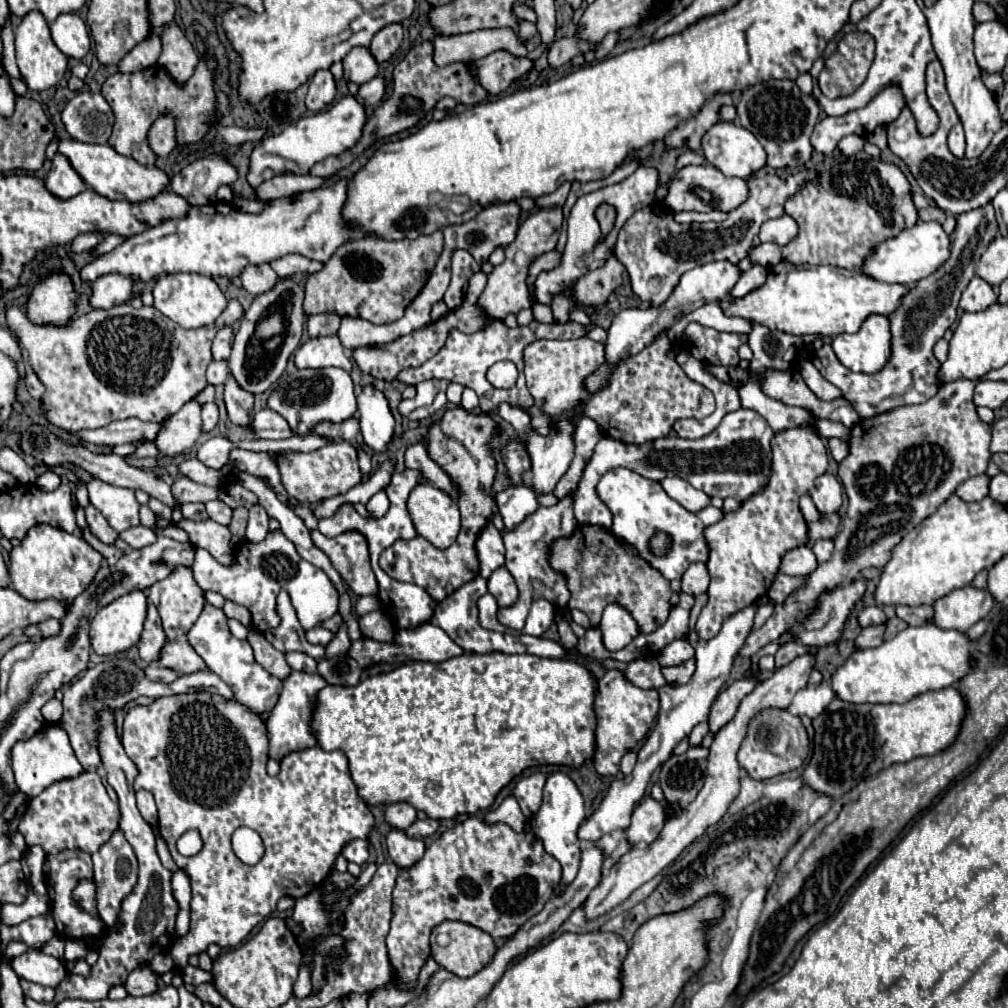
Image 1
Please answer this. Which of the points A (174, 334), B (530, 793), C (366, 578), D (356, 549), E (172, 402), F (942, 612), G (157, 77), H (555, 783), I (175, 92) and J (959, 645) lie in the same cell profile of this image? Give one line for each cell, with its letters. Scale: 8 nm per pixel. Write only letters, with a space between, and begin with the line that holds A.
A E
B
C D
F
G I
H
J

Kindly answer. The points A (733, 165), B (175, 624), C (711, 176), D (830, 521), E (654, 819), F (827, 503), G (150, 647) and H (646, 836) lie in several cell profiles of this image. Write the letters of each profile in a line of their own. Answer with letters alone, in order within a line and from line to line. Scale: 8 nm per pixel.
A
B
C
D
E H
F
G

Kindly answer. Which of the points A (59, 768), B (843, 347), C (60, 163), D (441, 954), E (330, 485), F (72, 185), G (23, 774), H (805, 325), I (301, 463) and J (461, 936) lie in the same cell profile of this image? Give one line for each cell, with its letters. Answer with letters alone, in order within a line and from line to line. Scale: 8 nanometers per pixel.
A G
B
C F
D J
E I
H

